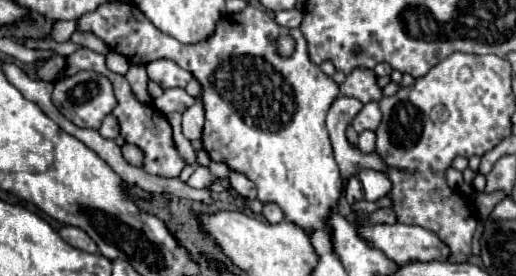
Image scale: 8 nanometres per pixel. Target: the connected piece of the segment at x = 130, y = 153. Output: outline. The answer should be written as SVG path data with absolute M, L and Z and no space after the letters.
M124 144L122 146L122 154L124 154L124 158L132 164L132 166L142 166L142 160L144 160L144 154L142 154L142 150L138 148L138 146L132 146L132 144Z

